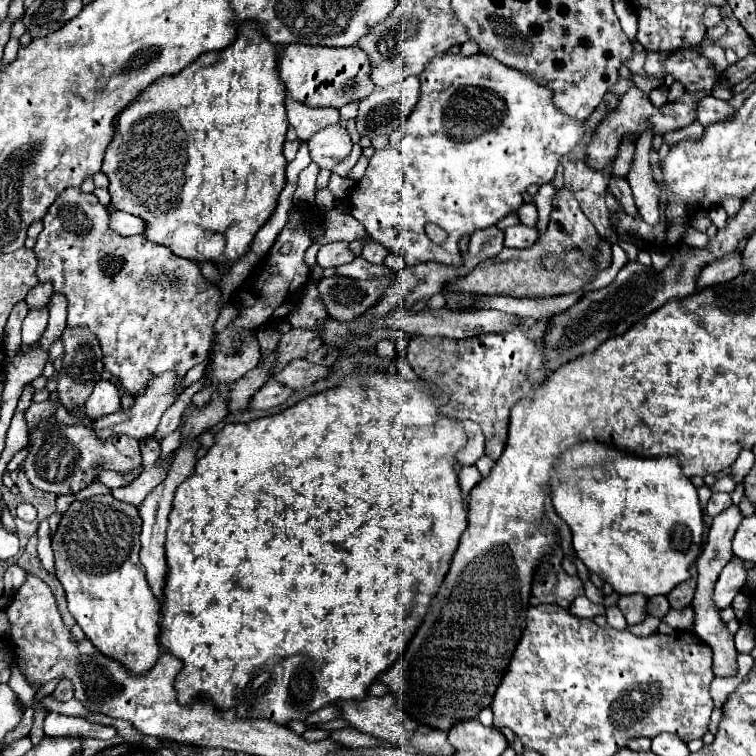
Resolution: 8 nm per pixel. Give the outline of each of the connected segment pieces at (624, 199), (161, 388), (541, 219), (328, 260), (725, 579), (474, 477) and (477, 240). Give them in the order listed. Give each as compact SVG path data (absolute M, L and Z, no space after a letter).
M610 178L608 186L610 186L612 194L616 196L616 200L622 204L624 212L632 218L640 218L640 214L636 210L636 204L634 204L634 198L632 198L632 190L630 190L626 178Z
M168 370L168 372L164 372L164 374L160 374L158 378L152 378L152 382L148 382L148 386L140 392L140 394L136 394L134 396L134 404L128 408L128 410L124 410L124 408L120 408L120 410L116 410L114 414L108 414L108 416L104 416L104 418L98 418L94 424L92 424L92 428L94 428L94 432L96 432L96 436L104 442L108 436L112 436L112 434L128 434L128 436L136 436L138 440L146 440L146 438L150 438L154 432L156 432L156 426L160 424L160 418L162 418L162 414L174 404L174 400L178 398L178 394L180 394L180 390L182 390L182 384L184 384L184 376L180 376L176 370Z
M550 183L544 184L539 188L539 191L534 196L534 204L538 210L538 229L539 236L542 236L550 220L550 213L552 210L552 198L556 192L556 188Z
M330 242L318 250L318 266L340 266L354 260L354 254L348 250L348 242Z
M732 558L724 570L720 572L718 576L718 582L716 582L716 588L714 588L714 602L716 606L722 610L726 606L732 604L734 596L742 590L746 582L746 568L744 568L744 560L740 558Z
M466 466L458 470L458 480L460 480L460 490L464 494L464 498L470 494L470 490L480 482L480 472L476 470L476 466Z
M490 226L486 230L476 230L468 244L466 264L478 266L486 258L496 256L502 250L502 242L504 242L504 232L498 226Z

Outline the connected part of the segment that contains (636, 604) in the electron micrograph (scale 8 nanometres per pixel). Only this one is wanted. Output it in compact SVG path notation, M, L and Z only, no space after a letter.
M640 594L620 596L618 608L622 610L628 626L640 624L640 622L646 618L646 602L648 602L648 598L644 598L644 596L640 596Z

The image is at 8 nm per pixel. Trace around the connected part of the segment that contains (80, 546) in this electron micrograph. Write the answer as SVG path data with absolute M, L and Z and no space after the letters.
M94 496L70 506L70 510L60 520L52 542L58 580L66 590L68 610L74 616L76 624L82 628L82 632L96 646L98 652L120 662L128 672L136 676L150 672L160 656L160 646L156 642L156 634L160 628L160 602L154 598L146 582L144 566L138 558L140 526L142 518L138 516L136 506L120 502L112 496Z

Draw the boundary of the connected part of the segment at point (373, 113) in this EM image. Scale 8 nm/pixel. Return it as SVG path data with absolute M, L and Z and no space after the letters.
M404 78L402 82L376 88L358 104L356 128L360 136L392 134L414 110L420 96L418 78Z

